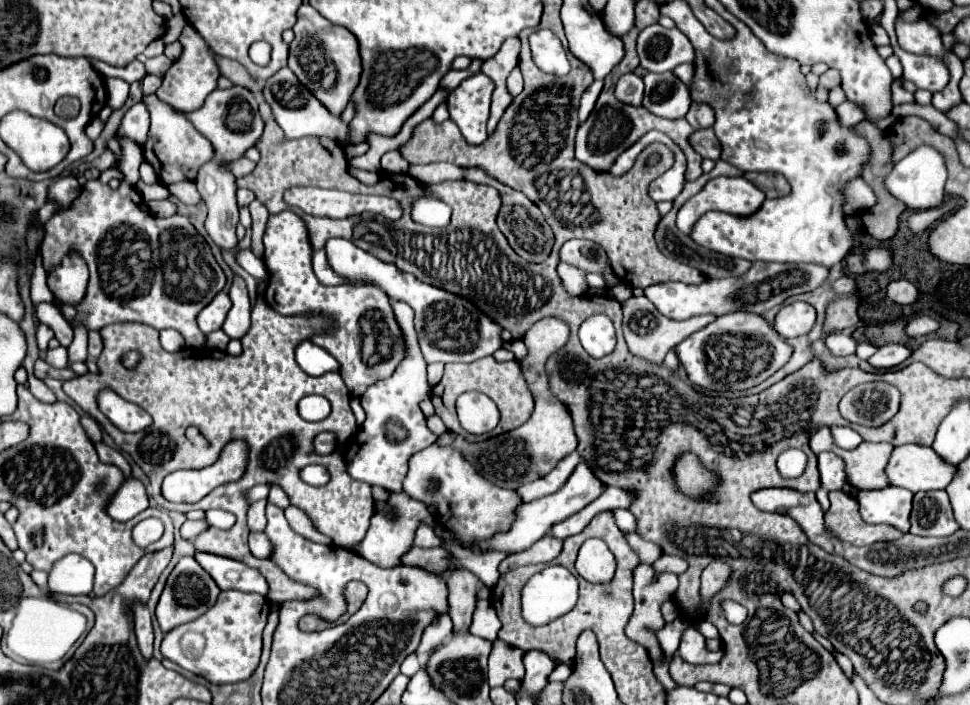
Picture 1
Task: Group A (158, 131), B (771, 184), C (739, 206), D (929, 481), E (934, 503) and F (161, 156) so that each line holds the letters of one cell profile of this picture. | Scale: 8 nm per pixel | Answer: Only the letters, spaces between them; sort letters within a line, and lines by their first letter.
A F
B
C
D
E

